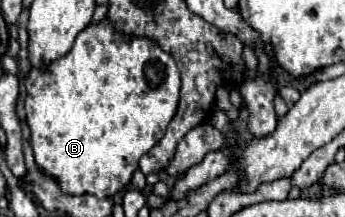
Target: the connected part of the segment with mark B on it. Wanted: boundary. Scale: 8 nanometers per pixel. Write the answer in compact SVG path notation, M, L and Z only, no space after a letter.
M104 19L98 25L88 25L76 37L74 47L64 57L56 59L50 65L48 73L44 73L40 69L32 69L28 73L28 79L26 79L26 89L28 89L26 117L28 117L28 127L30 127L30 141L32 141L32 149L34 149L34 159L36 159L36 167L40 169L40 173L54 177L64 195L86 195L86 193L90 193L90 195L96 195L100 199L106 199L106 197L116 195L118 191L122 191L130 183L132 173L138 167L138 159L144 153L148 153L164 137L164 131L166 131L170 119L176 115L178 95L180 95L180 73L176 69L174 59L168 53L164 53L158 45L154 45L150 39L136 39L136 37L124 39L124 37L116 35L112 25L110 25L110 21Z

